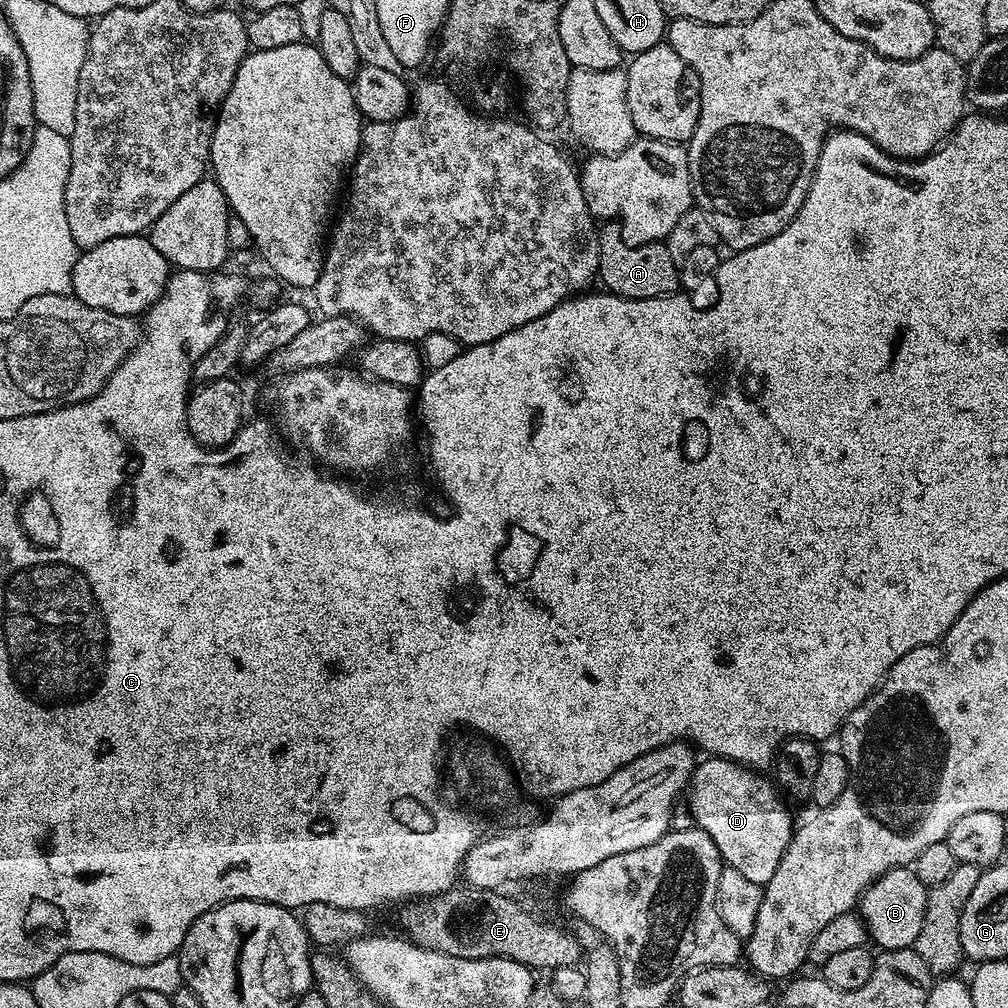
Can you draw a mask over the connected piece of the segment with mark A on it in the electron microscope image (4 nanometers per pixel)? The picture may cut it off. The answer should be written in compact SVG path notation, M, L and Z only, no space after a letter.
M608 222L599 229L600 271L598 280L614 296L627 300L645 300L659 296L671 296L681 287L678 265L670 258L667 243L630 246L624 240L624 233L615 223Z

